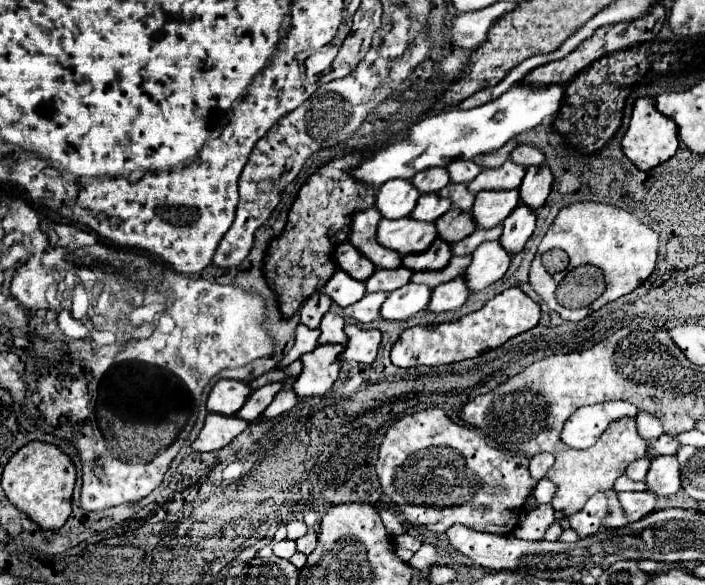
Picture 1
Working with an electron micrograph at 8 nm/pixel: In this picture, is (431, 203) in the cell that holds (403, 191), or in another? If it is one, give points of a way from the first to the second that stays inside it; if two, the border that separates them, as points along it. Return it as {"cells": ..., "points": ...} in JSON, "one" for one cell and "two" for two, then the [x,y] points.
{"cells":"two","points":[[411,215],[411,212],[413,212],[413,210],[415,209],[415,206],[417,205],[417,200],[419,199],[419,196],[421,196],[421,194]]}

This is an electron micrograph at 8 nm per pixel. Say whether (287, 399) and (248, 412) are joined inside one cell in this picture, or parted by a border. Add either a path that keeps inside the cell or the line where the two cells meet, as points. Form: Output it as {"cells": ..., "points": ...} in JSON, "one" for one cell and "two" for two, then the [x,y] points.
{"cells":"two","points":[[262,419],[263,412],[265,412],[269,404],[275,399],[275,396],[281,391],[283,383]]}

